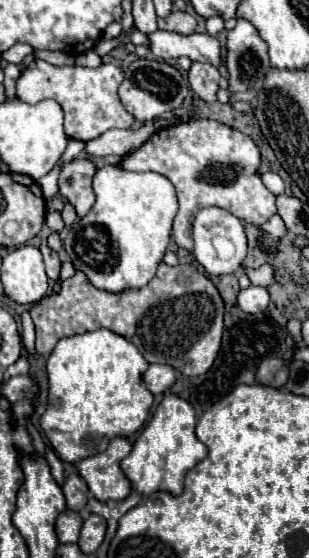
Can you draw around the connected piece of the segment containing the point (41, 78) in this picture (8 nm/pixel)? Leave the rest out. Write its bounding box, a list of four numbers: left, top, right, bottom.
[16,61,134,141]

